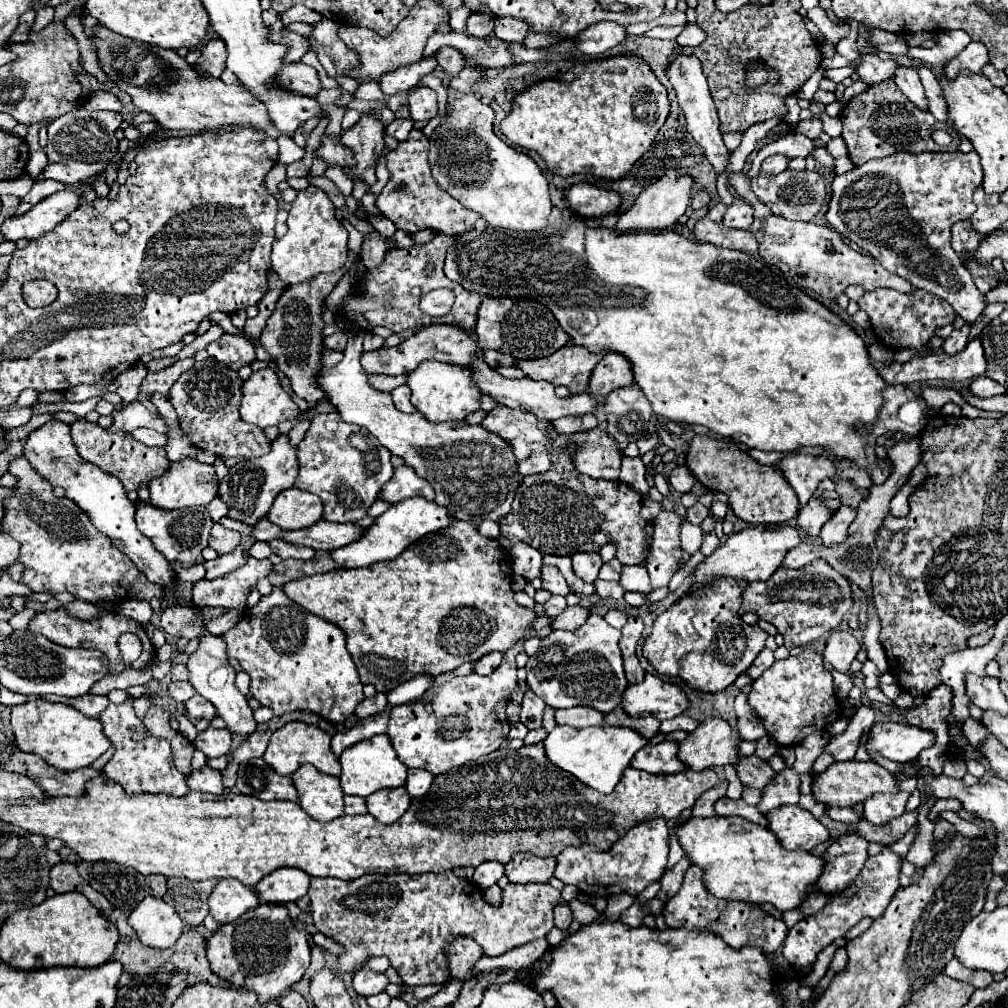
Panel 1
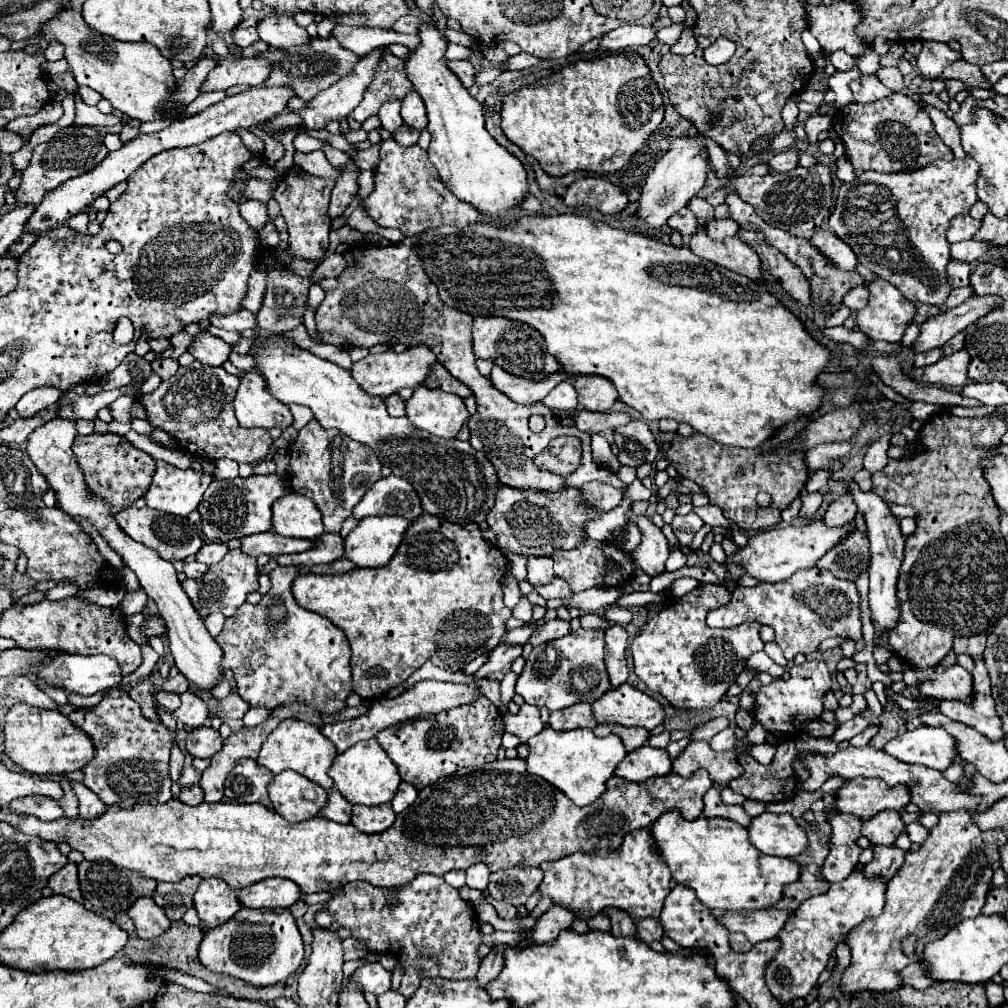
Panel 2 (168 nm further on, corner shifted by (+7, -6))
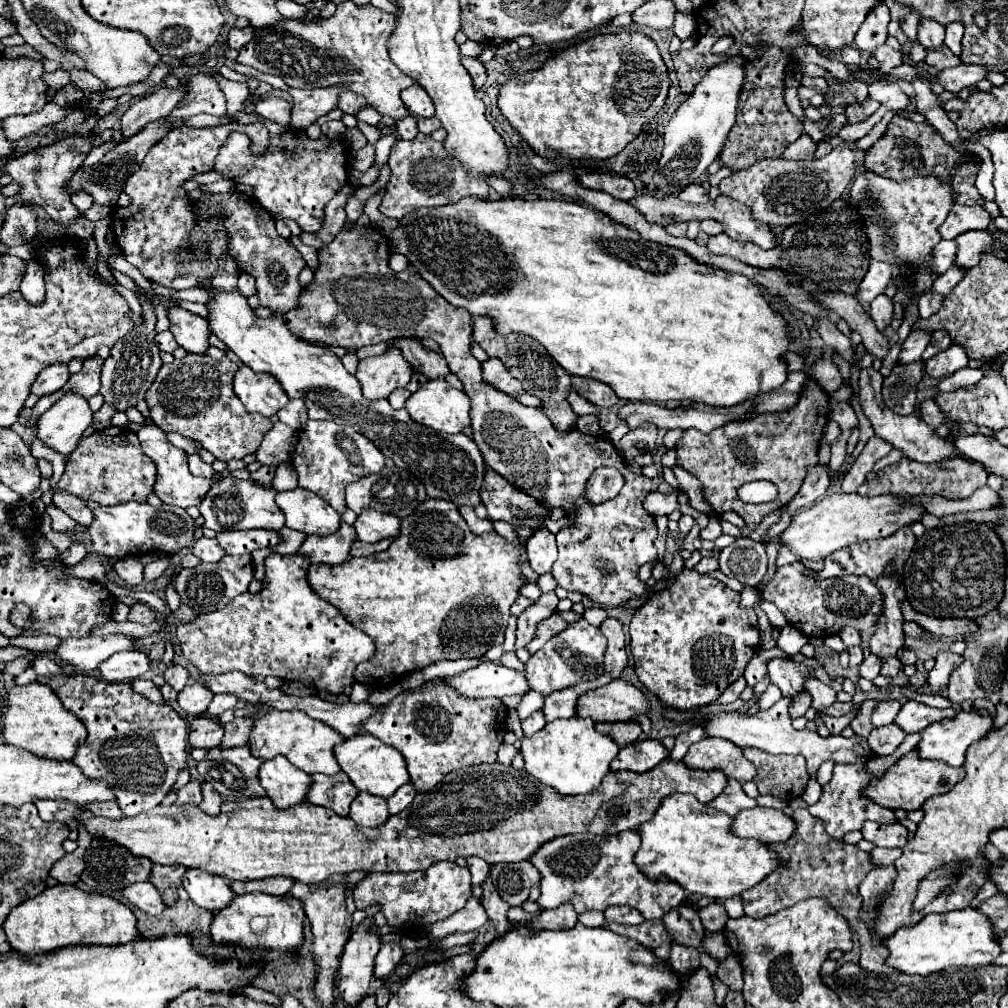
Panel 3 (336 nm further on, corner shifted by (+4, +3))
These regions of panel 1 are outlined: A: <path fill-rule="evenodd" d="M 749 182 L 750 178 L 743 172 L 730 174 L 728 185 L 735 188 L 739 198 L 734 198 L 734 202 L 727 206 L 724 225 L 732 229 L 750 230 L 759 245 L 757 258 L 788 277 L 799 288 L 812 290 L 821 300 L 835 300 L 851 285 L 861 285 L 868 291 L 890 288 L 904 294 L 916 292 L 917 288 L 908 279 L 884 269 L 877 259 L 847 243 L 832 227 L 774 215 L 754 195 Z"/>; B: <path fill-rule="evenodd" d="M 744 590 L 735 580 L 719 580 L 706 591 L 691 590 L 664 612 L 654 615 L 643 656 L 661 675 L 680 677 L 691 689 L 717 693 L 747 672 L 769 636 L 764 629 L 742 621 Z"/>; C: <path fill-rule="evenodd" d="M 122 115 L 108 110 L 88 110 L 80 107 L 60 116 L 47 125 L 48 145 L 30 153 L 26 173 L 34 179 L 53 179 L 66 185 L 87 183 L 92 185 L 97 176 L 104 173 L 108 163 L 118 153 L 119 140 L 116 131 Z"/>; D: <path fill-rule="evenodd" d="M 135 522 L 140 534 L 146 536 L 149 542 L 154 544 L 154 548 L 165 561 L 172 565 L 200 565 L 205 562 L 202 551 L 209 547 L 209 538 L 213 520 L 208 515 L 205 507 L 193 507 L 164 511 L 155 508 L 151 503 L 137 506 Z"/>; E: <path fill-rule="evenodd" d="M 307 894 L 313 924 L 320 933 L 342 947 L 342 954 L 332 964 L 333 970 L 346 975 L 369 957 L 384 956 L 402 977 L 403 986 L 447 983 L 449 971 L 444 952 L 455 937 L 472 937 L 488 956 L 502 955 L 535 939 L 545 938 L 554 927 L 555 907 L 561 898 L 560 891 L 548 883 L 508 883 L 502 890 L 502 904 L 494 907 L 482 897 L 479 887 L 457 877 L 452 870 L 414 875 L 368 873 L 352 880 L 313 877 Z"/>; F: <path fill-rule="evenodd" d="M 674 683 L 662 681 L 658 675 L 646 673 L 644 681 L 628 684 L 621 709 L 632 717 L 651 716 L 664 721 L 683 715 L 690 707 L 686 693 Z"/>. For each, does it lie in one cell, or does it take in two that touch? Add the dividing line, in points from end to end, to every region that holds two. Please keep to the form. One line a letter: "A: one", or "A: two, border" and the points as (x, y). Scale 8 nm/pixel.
A: two, border (739, 198), (742, 197), (748, 201), (753, 209), (753, 220), (748, 226), (749, 229)
B: one
C: two, border (43, 149), (47, 158), (47, 164), (39, 174), (39, 178)
D: one
E: one
F: one

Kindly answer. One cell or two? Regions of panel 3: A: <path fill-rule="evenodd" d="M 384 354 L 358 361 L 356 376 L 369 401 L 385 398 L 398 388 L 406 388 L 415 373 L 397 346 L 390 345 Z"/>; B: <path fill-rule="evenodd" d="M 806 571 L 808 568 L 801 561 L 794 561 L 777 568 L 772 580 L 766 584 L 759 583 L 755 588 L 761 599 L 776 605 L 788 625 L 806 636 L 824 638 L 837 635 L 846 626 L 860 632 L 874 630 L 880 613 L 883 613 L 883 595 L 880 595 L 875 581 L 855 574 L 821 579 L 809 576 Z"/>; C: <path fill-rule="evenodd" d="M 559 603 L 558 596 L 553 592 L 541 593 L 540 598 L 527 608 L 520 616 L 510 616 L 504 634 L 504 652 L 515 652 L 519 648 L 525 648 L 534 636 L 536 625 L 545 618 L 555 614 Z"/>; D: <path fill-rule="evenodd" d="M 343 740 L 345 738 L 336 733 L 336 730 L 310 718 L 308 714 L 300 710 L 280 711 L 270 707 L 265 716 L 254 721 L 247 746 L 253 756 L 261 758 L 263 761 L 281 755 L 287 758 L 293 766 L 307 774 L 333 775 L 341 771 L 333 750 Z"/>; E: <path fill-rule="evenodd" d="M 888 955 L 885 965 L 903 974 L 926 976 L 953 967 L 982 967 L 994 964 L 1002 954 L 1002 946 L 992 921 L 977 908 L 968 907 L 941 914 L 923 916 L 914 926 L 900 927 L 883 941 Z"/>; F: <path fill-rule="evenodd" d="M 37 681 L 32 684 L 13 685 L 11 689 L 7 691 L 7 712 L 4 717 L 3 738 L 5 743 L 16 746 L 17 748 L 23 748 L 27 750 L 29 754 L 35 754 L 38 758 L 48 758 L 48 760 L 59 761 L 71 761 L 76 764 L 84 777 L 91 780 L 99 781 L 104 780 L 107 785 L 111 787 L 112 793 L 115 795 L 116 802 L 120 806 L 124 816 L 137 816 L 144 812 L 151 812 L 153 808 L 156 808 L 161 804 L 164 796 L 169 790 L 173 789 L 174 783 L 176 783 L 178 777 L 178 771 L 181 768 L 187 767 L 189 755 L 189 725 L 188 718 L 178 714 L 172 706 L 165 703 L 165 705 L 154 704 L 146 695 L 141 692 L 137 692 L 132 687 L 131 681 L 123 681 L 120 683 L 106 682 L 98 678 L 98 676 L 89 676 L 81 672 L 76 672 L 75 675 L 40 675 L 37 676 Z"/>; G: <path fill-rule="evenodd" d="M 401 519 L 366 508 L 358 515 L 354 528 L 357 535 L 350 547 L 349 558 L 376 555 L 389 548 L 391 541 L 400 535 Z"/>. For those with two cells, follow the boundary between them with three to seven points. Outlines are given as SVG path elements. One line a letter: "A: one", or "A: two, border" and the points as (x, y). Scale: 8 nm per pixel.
A: one
B: one
C: two, border (517, 617), (517, 625), (514, 632), (515, 644), (513, 646), (515, 650)
D: one
E: one
F: two, border (37, 681), (45, 683), (61, 703), (85, 727), (85, 739), (75, 751), (71, 761)
G: two, border (357, 540), (370, 543), (384, 538), (391, 540)

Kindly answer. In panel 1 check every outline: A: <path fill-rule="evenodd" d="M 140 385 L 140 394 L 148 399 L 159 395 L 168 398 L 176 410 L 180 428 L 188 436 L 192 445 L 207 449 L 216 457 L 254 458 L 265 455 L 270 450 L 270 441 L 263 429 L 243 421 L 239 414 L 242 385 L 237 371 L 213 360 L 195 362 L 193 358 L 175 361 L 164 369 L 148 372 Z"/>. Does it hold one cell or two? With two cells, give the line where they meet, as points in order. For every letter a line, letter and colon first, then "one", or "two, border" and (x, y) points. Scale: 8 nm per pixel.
A: two, border (195, 362), (170, 387), (169, 398)

